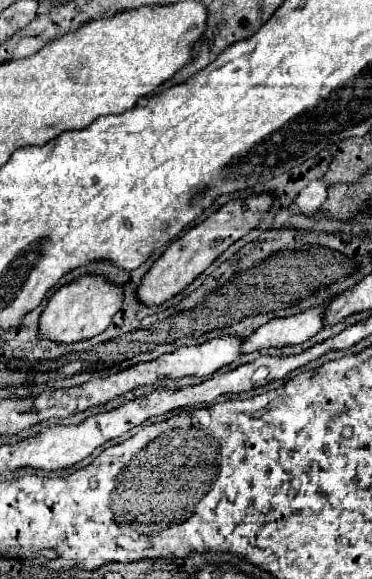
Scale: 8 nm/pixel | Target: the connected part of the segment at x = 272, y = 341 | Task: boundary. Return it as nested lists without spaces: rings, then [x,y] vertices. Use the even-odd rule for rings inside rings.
[[[317,307],[317,309],[307,309],[293,317],[271,319],[269,323],[261,325],[255,333],[245,337],[241,353],[253,353],[269,347],[277,349],[287,345],[299,345],[323,329],[323,313],[325,307]]]

